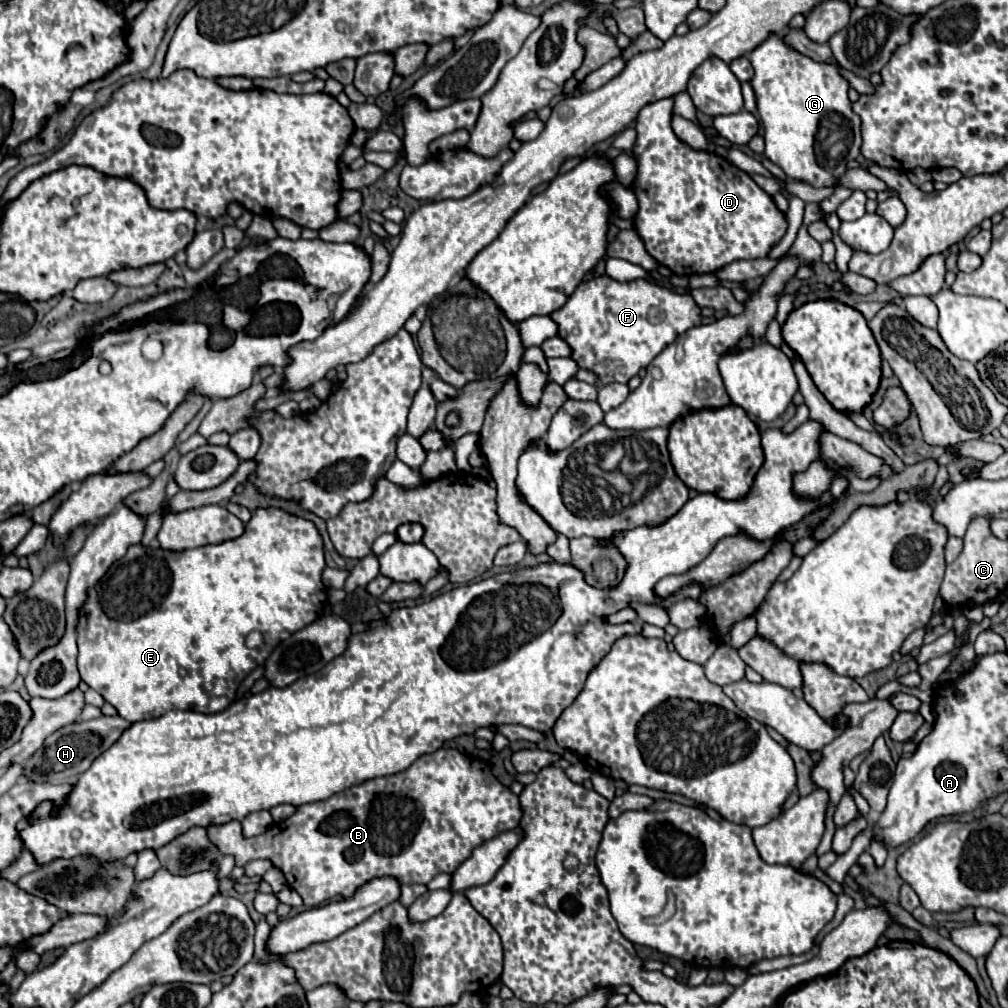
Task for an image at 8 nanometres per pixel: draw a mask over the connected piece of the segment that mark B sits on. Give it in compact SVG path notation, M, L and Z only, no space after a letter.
M438 749L416 759L402 773L368 779L330 799L300 805L296 815L278 825L274 823L262 835L244 837L240 821L226 823L224 827L208 827L208 835L212 835L212 843L216 843L224 855L234 857L236 867L252 859L272 861L272 865L284 873L288 887L312 909L320 907L320 903L328 903L336 895L354 895L360 885L374 877L392 875L402 883L428 883L438 873L454 873L472 855L474 847L504 831L512 831L520 819L522 807L518 795L494 777L486 761L476 757L474 763L472 757L456 749Z

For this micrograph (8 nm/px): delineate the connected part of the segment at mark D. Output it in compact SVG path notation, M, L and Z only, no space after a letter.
M660 99L660 103L650 103L648 107L644 107L636 119L636 143L632 147L632 155L638 163L638 171L636 171L636 179L634 179L634 185L632 185L632 191L638 199L638 213L634 215L634 229L636 233L640 235L640 239L644 241L644 247L648 251L648 255L652 255L660 265L668 267L674 275L682 275L682 277L690 277L690 275L700 275L700 273L716 273L718 269L726 267L728 263L732 261L738 261L738 259L756 259L756 257L768 257L770 249L784 237L786 229L788 229L788 223L786 223L786 217L784 213L772 203L772 197L762 191L754 179L744 173L742 169L734 167L726 157L720 157L716 153L710 153L710 151L698 151L698 149L692 149L690 145L686 145L684 141L680 141L672 127L670 127L670 115L672 115L672 99Z

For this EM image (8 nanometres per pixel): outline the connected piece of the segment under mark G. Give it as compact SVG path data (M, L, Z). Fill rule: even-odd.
M770 35L770 39L756 47L748 59L754 67L752 87L758 99L758 113L766 129L764 155L776 163L788 179L802 181L812 187L836 187L846 163L858 157L862 143L860 117L852 111L852 103L848 99L848 81L838 73L836 65L816 63L810 57L792 51L778 35Z

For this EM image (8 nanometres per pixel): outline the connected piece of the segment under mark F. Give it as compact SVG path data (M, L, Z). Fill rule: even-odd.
M608 275L580 283L568 297L568 303L548 317L558 325L558 337L572 349L570 357L576 365L592 371L600 385L628 383L680 333L704 323L700 307L690 295L678 295L646 279L620 283ZM642 291L648 291L648 295ZM652 313L658 317L654 319Z

